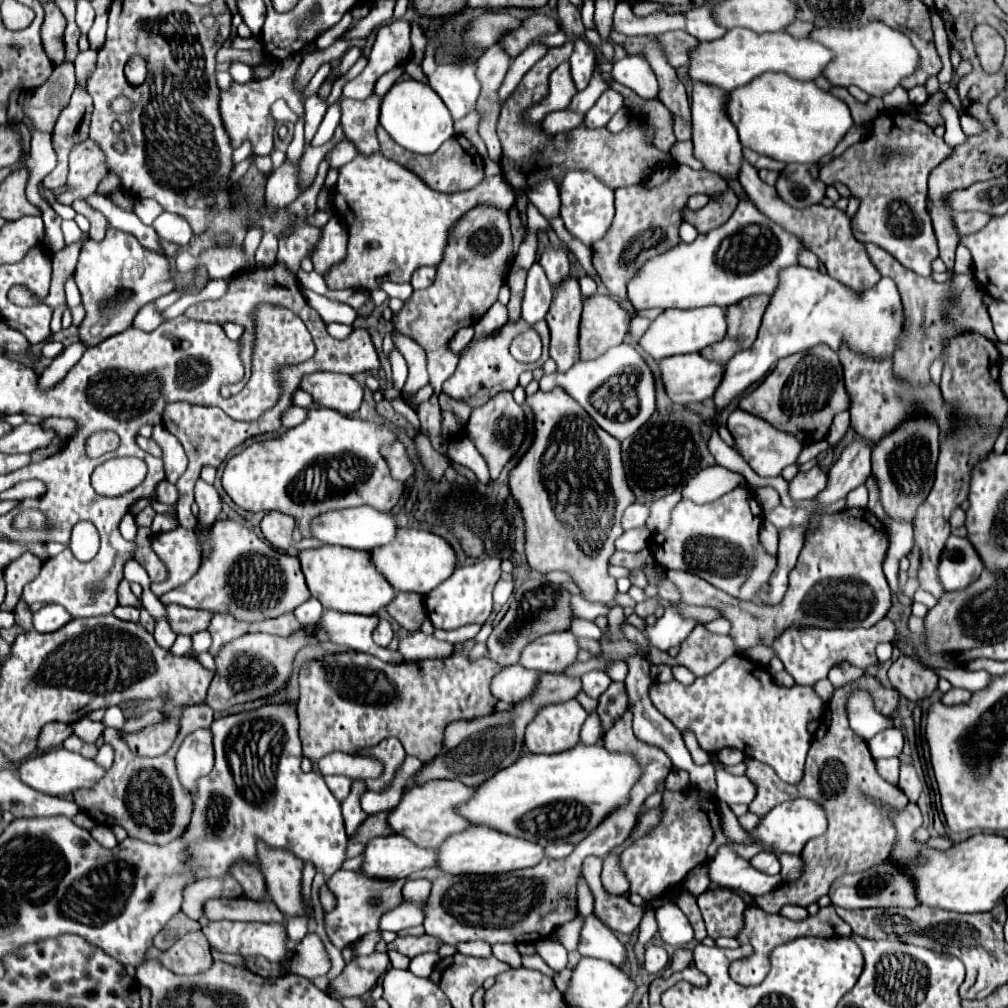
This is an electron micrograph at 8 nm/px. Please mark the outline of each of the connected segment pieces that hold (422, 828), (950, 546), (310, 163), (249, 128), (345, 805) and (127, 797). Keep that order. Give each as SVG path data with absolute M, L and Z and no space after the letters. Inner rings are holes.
M456 779L428 781L426 785L418 785L414 789L410 787L402 795L402 801L398 803L398 807L394 807L392 813L388 815L388 823L398 835L408 837L418 847L440 847L440 843L446 841L446 837L462 833L464 829L472 827L472 823L458 813L458 805L470 801L472 795L474 795L474 789L466 787Z
M950 535L938 563L938 579L944 591L960 591L972 585L984 565L968 539Z
M342 125L336 127L334 131L334 137L324 143L322 147L312 147L312 145L306 145L304 147L304 155L302 155L302 179L304 179L304 189L312 185L314 177L316 177L316 169L318 169L318 163L326 157L326 153L330 153L334 149L336 143L340 143L344 139L344 129Z
M296 53L284 61L278 63L276 71L268 77L268 79L254 79L246 85L238 85L234 83L230 91L222 91L222 119L226 121L226 129L230 133L230 139L234 141L234 149L240 147L242 141L252 141L252 151L256 155L268 155L270 153L270 141L272 141L272 133L274 133L274 117L270 113L270 107L278 101L284 99L288 103L288 107L298 115L304 117L304 91L298 89L296 85L296 71L300 67L302 57Z
M356 781L356 783L352 785L352 791L350 791L348 799L342 801L342 815L344 815L344 823L346 823L346 833L348 833L348 837L354 837L358 825L368 817L368 815L362 811L362 807L358 805L358 793L364 793L364 791L366 791L366 787L364 787L360 781Z
M190 705L184 707L180 713L180 729L176 735L174 745L170 747L168 753L158 755L158 757L140 757L132 753L132 749L126 745L122 735L140 731L148 725L156 725L158 721L164 723L168 717L162 711L146 713L146 717L140 717L138 721L128 721L120 729L106 729L104 739L106 743L114 745L116 757L114 765L108 769L106 777L94 787L94 789L78 789L72 793L74 803L80 807L82 813L86 813L92 821L100 825L122 825L130 837L146 841L146 843L156 843L164 845L176 837L180 837L186 831L186 825L190 823L190 813L192 813L192 799L190 793L182 787L176 765L174 765L174 755L182 743L182 739L196 731L198 727L210 727L212 723L212 709L208 705Z

